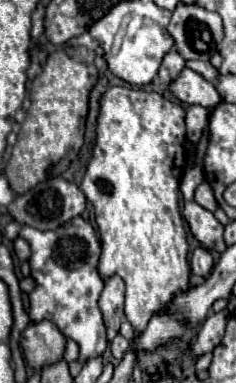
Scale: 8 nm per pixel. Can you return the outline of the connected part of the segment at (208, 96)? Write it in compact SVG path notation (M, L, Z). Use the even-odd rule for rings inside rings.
M184 67L178 79L174 79L168 89L172 91L174 97L188 105L202 105L206 109L214 109L220 103L220 95L216 87L206 81L200 73L194 73L192 69Z

